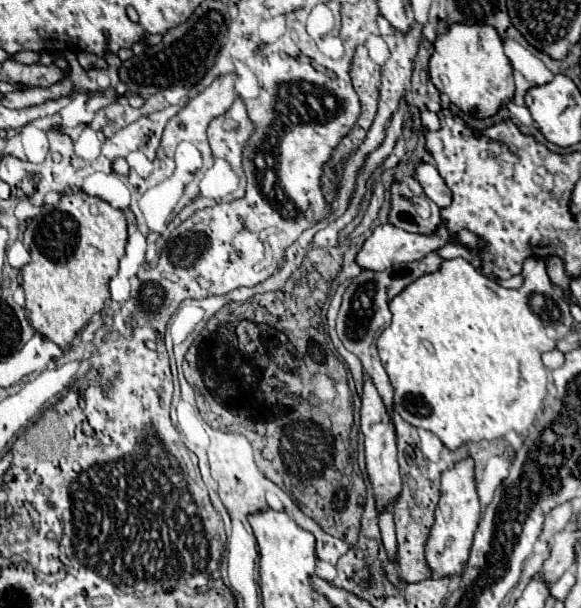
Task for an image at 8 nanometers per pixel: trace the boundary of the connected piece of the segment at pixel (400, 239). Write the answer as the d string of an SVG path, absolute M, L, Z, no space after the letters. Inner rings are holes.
M384 223L384 225L378 225L372 235L364 241L362 249L356 253L356 265L360 269L370 269L370 271L384 271L396 263L408 263L408 261L418 261L422 259L424 255L436 251L438 247L450 243L450 233L446 229L438 229L438 233L434 235L418 235L418 233L408 233L408 231L402 231L390 223Z

